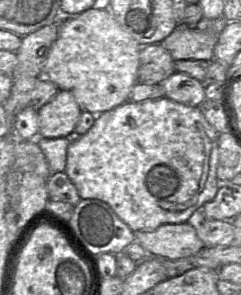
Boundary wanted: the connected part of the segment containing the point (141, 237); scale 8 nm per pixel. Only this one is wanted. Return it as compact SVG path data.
M195 221L166 223L154 230L134 232L134 242L157 258L181 259L205 247L198 237Z

